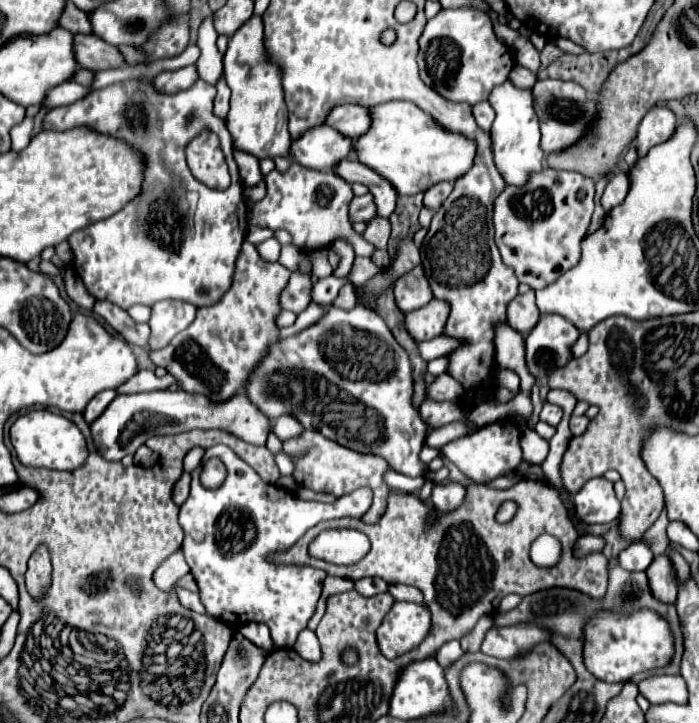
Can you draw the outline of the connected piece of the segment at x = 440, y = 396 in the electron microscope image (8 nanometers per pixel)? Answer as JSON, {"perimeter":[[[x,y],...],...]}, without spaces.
{"perimeter":[[[441,374],[437,376],[431,384],[427,384],[425,388],[425,398],[435,400],[435,402],[443,402],[443,400],[451,400],[451,402],[459,402],[463,396],[463,388],[459,386],[457,380],[453,380],[449,374]]]}

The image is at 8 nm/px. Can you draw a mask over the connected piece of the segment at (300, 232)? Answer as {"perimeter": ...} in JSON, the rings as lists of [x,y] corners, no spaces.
{"perimeter":[[[291,164],[287,172],[271,170],[263,176],[267,194],[263,200],[249,204],[249,224],[257,224],[269,230],[287,230],[291,244],[303,254],[331,246],[335,240],[345,238],[357,256],[371,256],[375,248],[357,234],[349,222],[349,204],[353,198],[351,186],[335,176],[335,172],[317,172],[299,164]]]}

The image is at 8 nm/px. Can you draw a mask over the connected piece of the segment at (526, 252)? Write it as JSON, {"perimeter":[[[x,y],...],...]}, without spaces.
{"perimeter":[[[543,168],[523,188],[505,186],[495,200],[495,242],[507,266],[513,266],[521,284],[541,290],[553,284],[581,256],[581,240],[593,214],[595,184],[577,172]]]}

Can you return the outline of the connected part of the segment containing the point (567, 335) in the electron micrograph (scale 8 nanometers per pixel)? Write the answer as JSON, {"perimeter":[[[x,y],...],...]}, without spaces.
{"perimeter":[[[545,314],[525,338],[527,368],[533,376],[551,374],[555,368],[571,360],[571,346],[577,342],[579,330],[557,314]]]}

